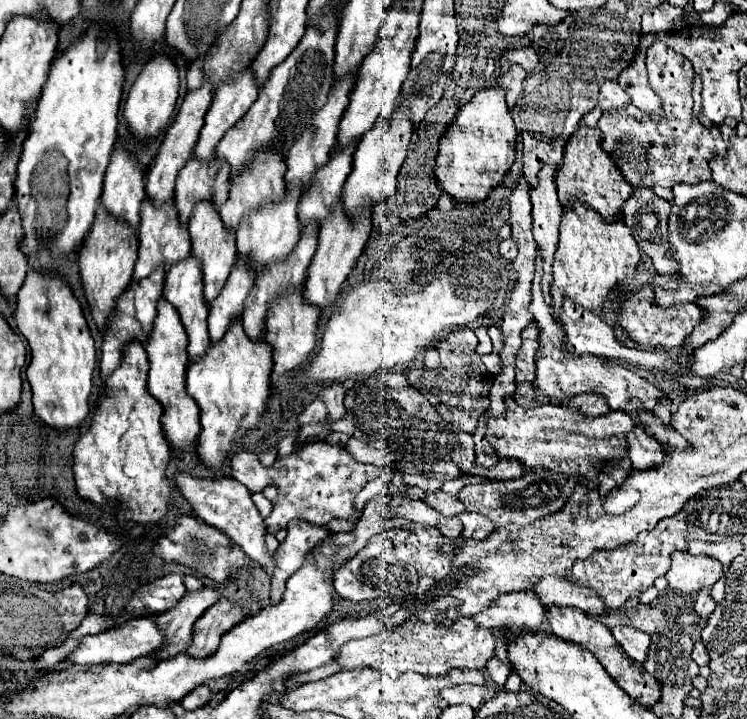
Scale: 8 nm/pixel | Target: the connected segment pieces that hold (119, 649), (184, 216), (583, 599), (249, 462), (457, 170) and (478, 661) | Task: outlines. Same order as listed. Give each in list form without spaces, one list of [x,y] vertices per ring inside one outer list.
[[[138,617],[138,619],[128,619],[124,625],[116,629],[108,629],[104,633],[84,637],[84,641],[68,657],[82,667],[90,667],[98,663],[128,663],[136,657],[158,651],[166,641],[168,641],[166,635],[156,625],[156,617]]]
[[[190,157],[176,179],[176,211],[182,225],[188,223],[198,201],[212,201],[216,209],[228,199],[228,165],[210,159],[208,165]]]
[[[546,575],[534,587],[534,591],[540,595],[540,601],[544,605],[572,605],[592,617],[608,611],[608,607],[600,601],[600,597],[596,593],[592,593],[590,589],[584,589],[584,587],[576,587],[566,579]]]
[[[324,441],[302,445],[298,451],[290,453],[272,467],[262,467],[254,453],[240,451],[232,457],[230,467],[232,477],[244,483],[252,493],[262,491],[270,483],[278,485],[278,501],[274,503],[272,513],[264,519],[268,533],[284,529],[292,519],[304,519],[316,525],[326,525],[332,519],[356,521],[356,495],[368,481],[382,473],[382,469],[378,469],[376,465],[362,465],[354,461],[346,449],[332,447]]]
[[[490,87],[478,91],[468,103],[464,103],[454,117],[452,125],[448,125],[444,137],[440,139],[440,149],[436,157],[434,177],[436,185],[442,193],[448,193],[456,203],[480,203],[484,201],[494,187],[504,181],[504,175],[510,171],[516,155],[516,127],[506,107],[506,93],[500,87]]]
[[[414,615],[404,625],[394,631],[382,632],[378,637],[365,637],[346,643],[336,659],[344,669],[364,669],[374,667],[388,675],[400,675],[406,671],[416,671],[420,675],[442,675],[450,669],[484,669],[488,659],[494,657],[496,649],[496,629],[480,629],[470,617],[460,617],[452,627],[442,625],[442,621],[428,621]]]

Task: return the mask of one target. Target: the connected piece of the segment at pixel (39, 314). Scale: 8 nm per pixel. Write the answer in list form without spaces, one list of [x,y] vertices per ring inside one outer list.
[[[28,271],[18,291],[16,325],[32,353],[26,379],[32,387],[34,415],[58,433],[78,427],[90,413],[88,399],[92,393],[96,351],[80,303],[72,295],[68,283],[54,275],[44,277],[44,273]]]

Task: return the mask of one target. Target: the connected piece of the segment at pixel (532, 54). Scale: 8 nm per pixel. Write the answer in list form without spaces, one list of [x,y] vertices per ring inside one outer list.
[[[531,46],[510,51],[510,53],[508,53],[508,59],[510,59],[512,63],[522,65],[527,73],[534,71],[536,67],[538,67],[538,63],[540,63],[540,55],[538,54],[538,51]]]

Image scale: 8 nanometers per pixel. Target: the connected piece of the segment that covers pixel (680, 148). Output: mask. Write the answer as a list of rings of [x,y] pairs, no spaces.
[[[656,41],[646,55],[650,85],[660,93],[664,109],[660,113],[644,113],[634,105],[626,105],[624,109],[604,111],[598,129],[604,135],[604,151],[634,189],[652,189],[658,197],[672,201],[672,187],[676,183],[700,183],[712,177],[708,161],[712,161],[716,153],[726,153],[726,143],[718,127],[706,128],[692,117],[692,63],[660,41]]]

